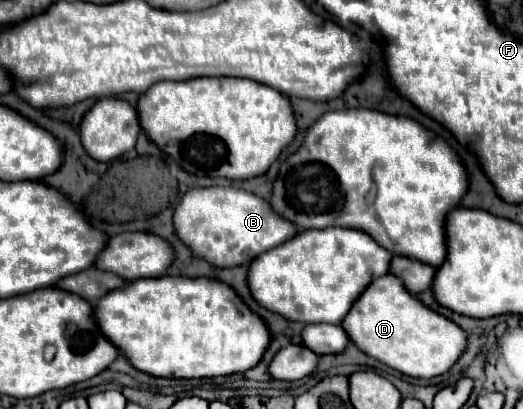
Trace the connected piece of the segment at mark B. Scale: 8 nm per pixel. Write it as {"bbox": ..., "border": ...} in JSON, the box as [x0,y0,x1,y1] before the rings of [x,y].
{"bbox":[173,187,299,267],"border":[[[199,187],[187,191],[175,209],[173,223],[181,241],[215,267],[245,265],[259,257],[259,253],[299,233],[299,227],[291,225],[291,221],[283,221],[279,213],[275,215],[275,209],[271,209],[265,199],[235,187]]]}

